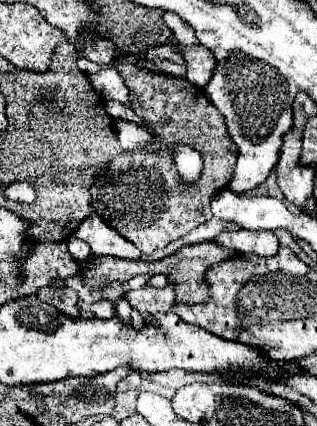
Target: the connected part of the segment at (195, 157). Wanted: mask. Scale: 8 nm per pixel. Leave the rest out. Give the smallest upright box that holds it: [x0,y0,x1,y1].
[171,145,203,183]

